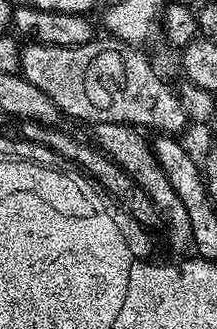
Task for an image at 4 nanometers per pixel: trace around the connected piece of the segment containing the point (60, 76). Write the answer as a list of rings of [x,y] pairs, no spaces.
[[[102,36],[84,45],[75,45],[74,48],[27,43],[21,49],[20,71],[30,84],[34,84],[54,100],[65,117],[70,116],[94,126],[98,123],[118,123],[137,128],[146,126],[156,129],[159,133],[180,134],[190,120],[184,105],[181,104],[175,89],[172,90],[156,72],[144,52],[129,42],[111,36]]]

